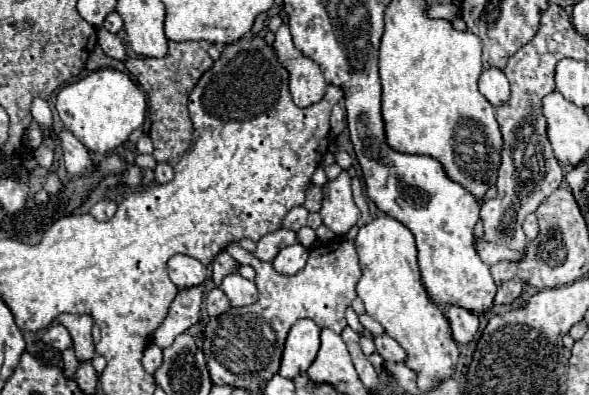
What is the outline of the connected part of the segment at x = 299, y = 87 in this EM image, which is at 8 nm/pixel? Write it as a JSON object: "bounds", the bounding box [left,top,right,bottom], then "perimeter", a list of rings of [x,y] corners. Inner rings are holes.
{"bounds":[274,23,326,107],"perimeter":[[[286,23],[276,31],[274,49],[282,65],[290,71],[290,93],[298,107],[308,107],[318,103],[326,93],[326,81],[322,77],[320,67],[304,57],[292,43],[290,29]]]}

